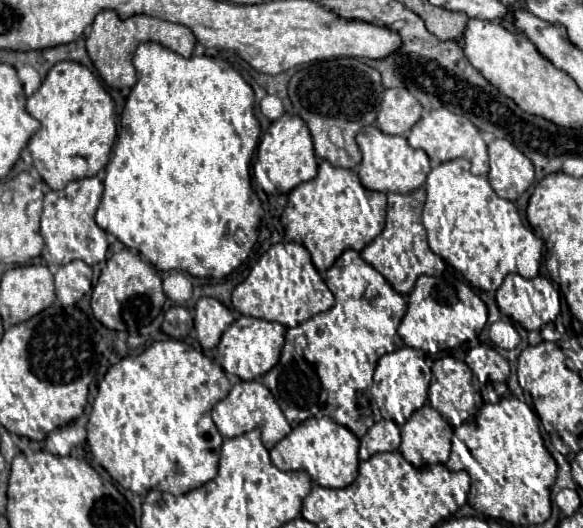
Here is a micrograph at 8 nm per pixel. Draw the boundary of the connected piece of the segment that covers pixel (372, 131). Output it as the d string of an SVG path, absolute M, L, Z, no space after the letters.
M365 126L357 136L357 144L363 154L359 166L359 178L367 190L385 192L385 194L387 192L411 194L413 190L425 184L425 178L431 172L429 156L423 150L413 150L403 136L389 136L375 126Z

